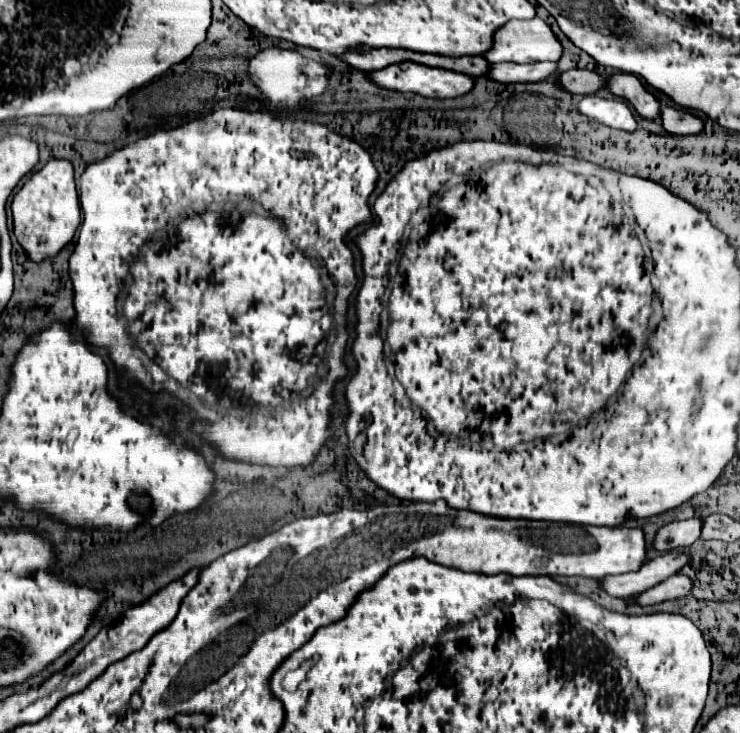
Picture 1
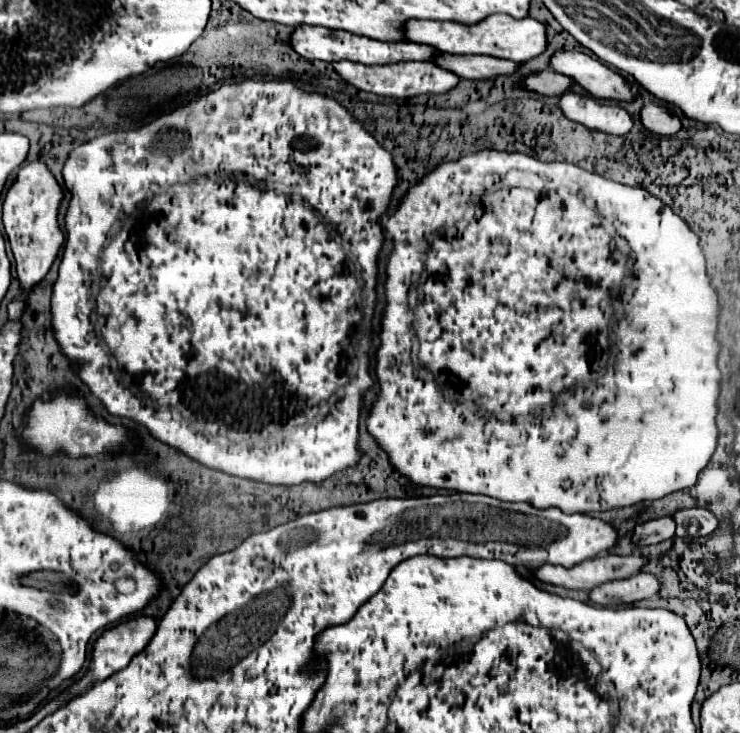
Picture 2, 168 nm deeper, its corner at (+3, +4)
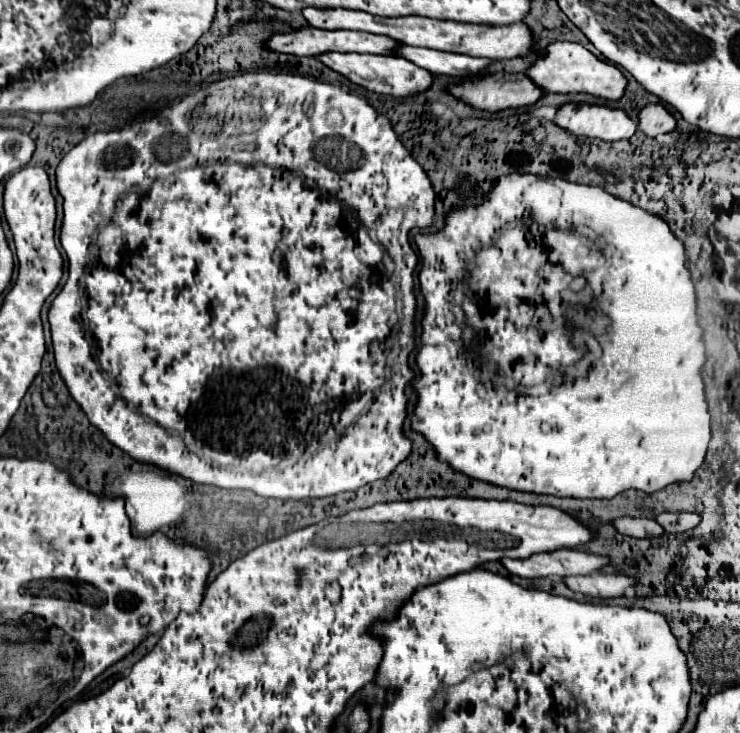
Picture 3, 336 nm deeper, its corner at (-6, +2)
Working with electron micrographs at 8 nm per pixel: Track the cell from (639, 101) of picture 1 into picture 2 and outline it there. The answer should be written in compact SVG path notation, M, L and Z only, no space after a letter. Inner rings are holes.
M559 51L551 57L551 69L573 77L583 89L587 89L595 97L625 103L635 101L635 93L631 91L631 85L623 75L615 73L615 69L585 53Z

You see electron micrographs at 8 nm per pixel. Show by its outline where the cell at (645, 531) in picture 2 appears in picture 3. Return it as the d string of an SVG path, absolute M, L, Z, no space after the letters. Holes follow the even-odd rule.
M618 517L612 521L614 529L628 537L660 537L664 531L660 525L654 523L654 519L642 519L642 517Z

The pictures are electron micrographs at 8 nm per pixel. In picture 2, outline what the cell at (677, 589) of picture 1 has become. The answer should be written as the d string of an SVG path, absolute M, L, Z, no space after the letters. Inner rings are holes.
M637 573L623 581L603 583L601 587L589 591L589 595L593 603L611 607L611 605L629 605L635 601L643 601L653 595L659 595L659 591L661 591L661 581L655 575Z

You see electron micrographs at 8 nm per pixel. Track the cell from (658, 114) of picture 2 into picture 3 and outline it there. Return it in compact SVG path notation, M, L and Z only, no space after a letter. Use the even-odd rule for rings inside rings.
M648 103L638 113L638 129L648 137L656 137L674 131L676 119L660 103Z

